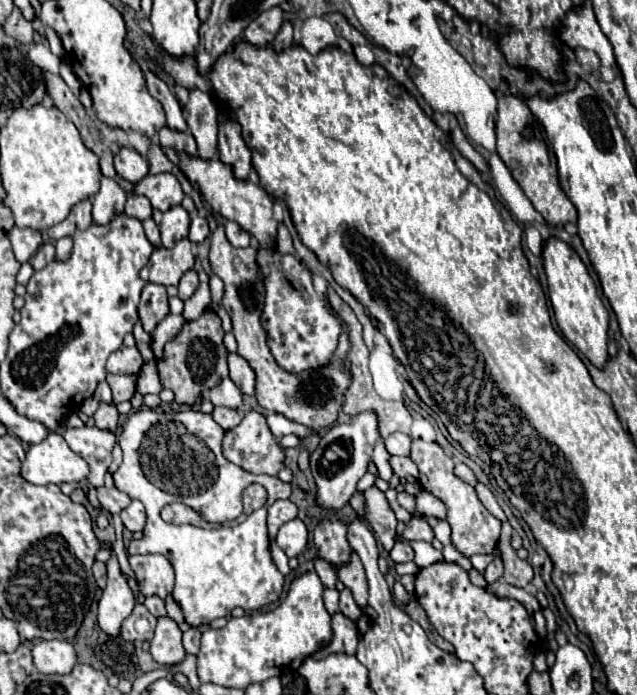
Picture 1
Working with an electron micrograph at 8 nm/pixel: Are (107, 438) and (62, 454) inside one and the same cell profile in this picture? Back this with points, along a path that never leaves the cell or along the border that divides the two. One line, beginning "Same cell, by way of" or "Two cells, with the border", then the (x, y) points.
Two cells, with the border (54, 431), (62, 434), (71, 450), (78, 452), (78, 455), (83, 456), (87, 461), (90, 467), (88, 480)

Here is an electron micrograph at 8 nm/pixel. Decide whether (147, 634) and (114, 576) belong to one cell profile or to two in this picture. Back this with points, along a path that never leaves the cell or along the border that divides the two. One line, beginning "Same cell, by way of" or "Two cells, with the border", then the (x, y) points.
Two cells, with the border (121, 637), (121, 628), (123, 622), (130, 616), (130, 613), (133, 612), (134, 605), (137, 601)

